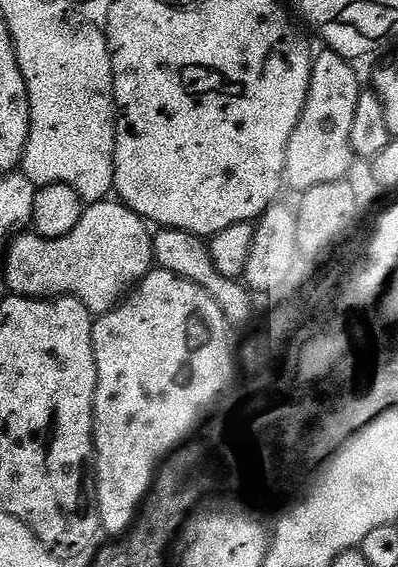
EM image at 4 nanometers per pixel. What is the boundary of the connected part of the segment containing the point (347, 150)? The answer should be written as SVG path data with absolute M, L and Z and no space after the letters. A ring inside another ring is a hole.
M328 48L322 51L322 54L314 57L307 104L287 146L285 182L293 185L298 192L310 190L319 184L348 179L355 159L351 128L355 125L355 110L363 87L350 59Z

